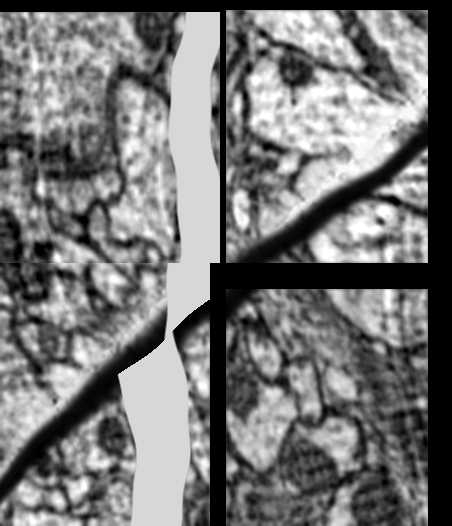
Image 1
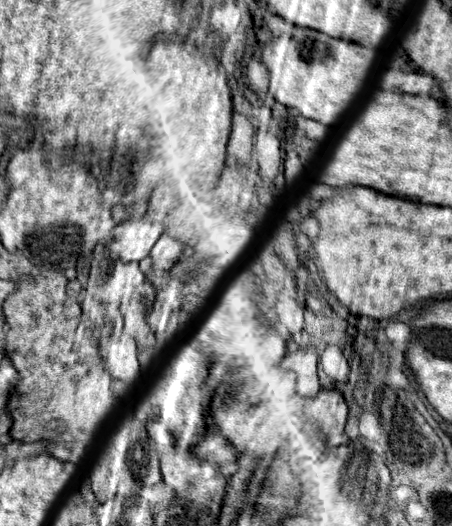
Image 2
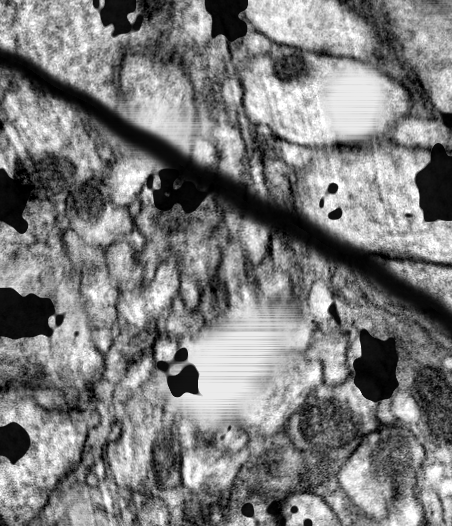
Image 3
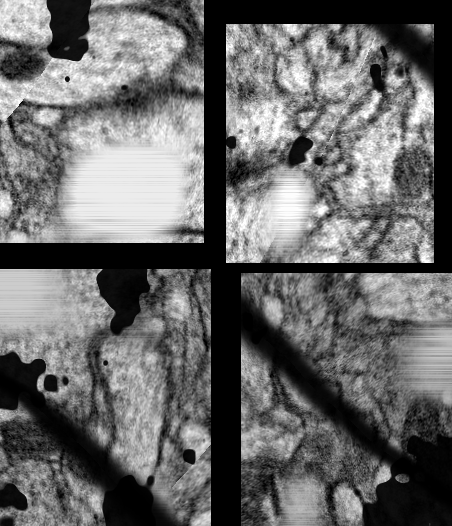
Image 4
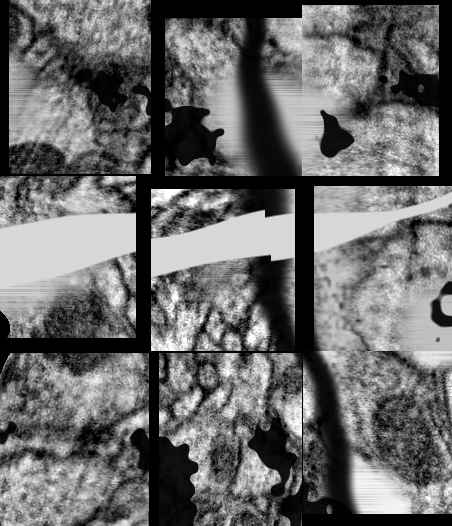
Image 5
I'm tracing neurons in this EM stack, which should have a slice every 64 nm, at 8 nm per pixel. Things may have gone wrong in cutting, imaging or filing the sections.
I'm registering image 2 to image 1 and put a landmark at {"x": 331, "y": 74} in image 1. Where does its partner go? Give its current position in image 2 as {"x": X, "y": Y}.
{"x": 347, "y": 46}

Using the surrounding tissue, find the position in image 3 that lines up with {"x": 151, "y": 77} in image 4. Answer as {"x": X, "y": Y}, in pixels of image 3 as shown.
{"x": 378, "y": 135}

